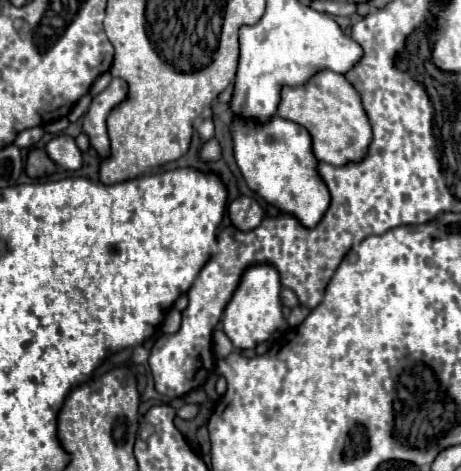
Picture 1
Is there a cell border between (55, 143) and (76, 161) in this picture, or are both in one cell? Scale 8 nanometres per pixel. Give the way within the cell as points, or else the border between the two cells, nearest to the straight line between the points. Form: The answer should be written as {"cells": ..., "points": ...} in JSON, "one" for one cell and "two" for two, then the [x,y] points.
{"cells":"one","points":[[66,154]]}

